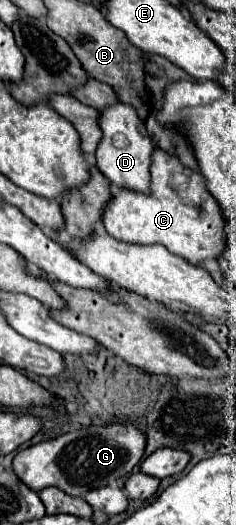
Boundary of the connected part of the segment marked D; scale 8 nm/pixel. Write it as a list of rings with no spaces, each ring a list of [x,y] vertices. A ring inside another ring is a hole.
[[[121,101],[107,105],[105,109],[99,111],[99,127],[103,131],[103,137],[95,151],[97,169],[115,187],[149,193],[149,177],[151,177],[149,165],[151,165],[153,141],[151,141],[149,133],[145,133],[145,123],[137,117],[137,111],[131,105],[125,105]]]

